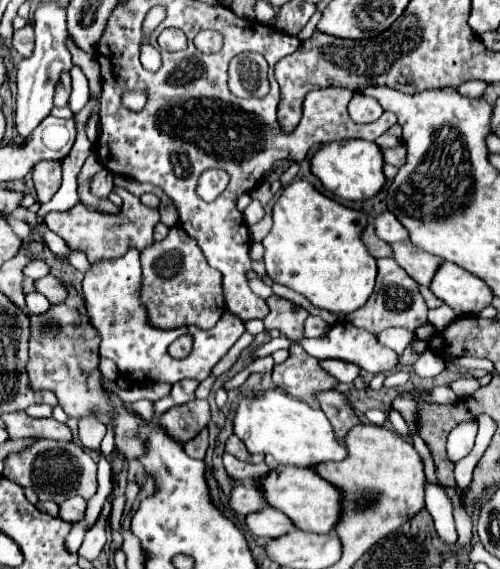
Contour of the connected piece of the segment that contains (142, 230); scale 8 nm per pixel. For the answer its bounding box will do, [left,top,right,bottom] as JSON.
[43,196,159,262]

